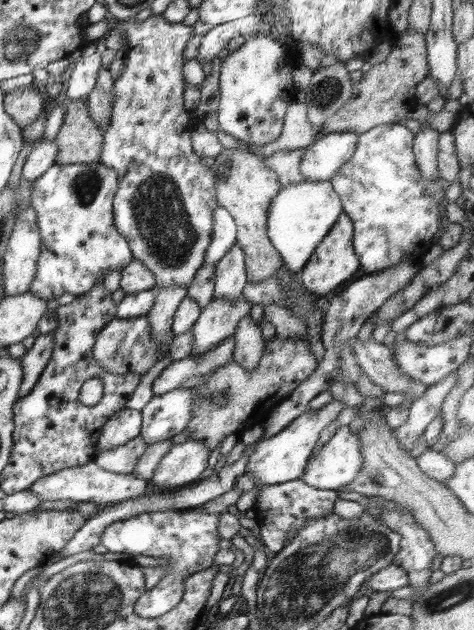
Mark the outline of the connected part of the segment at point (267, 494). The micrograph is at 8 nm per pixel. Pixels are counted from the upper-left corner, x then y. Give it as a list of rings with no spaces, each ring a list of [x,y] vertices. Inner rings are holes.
[[[300,479],[289,480],[284,484],[266,484],[254,501],[256,520],[262,522],[262,539],[270,552],[280,552],[287,545],[288,532],[300,530],[308,520],[322,518],[333,511],[338,495],[336,490],[320,490]],[[258,502],[258,503],[257,503]]]

